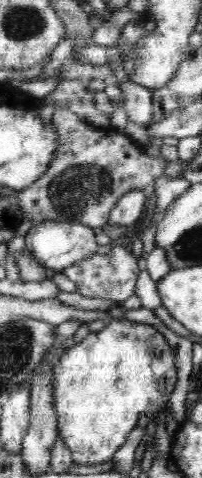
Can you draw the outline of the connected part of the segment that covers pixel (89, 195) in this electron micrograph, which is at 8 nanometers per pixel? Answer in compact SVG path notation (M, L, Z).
M56 108L51 125L59 134L57 155L45 174L18 195L18 207L26 219L38 222L81 222L89 227L108 223L113 207L125 192L154 185L157 177L181 180L186 164L148 156L144 146L111 125L98 128L66 108Z

